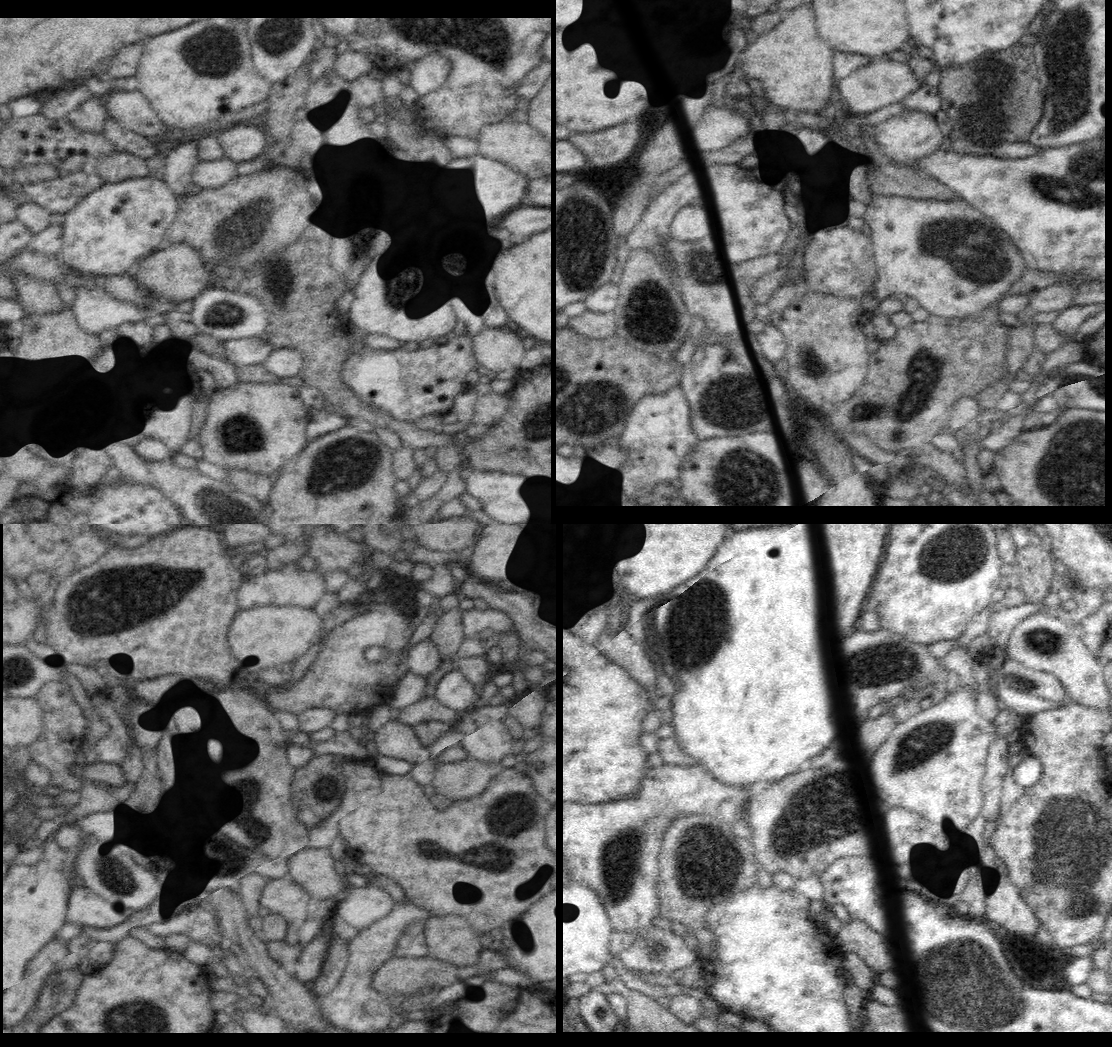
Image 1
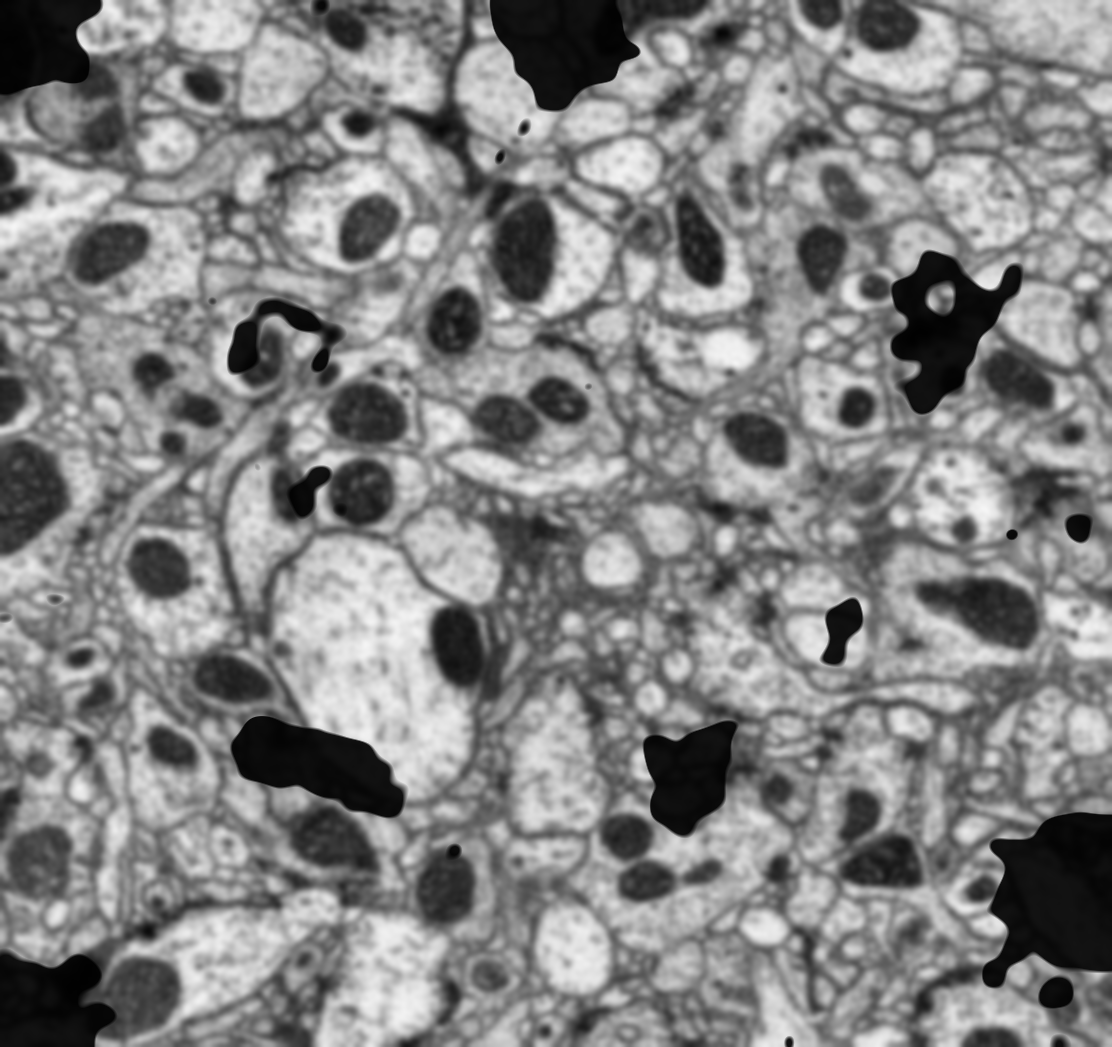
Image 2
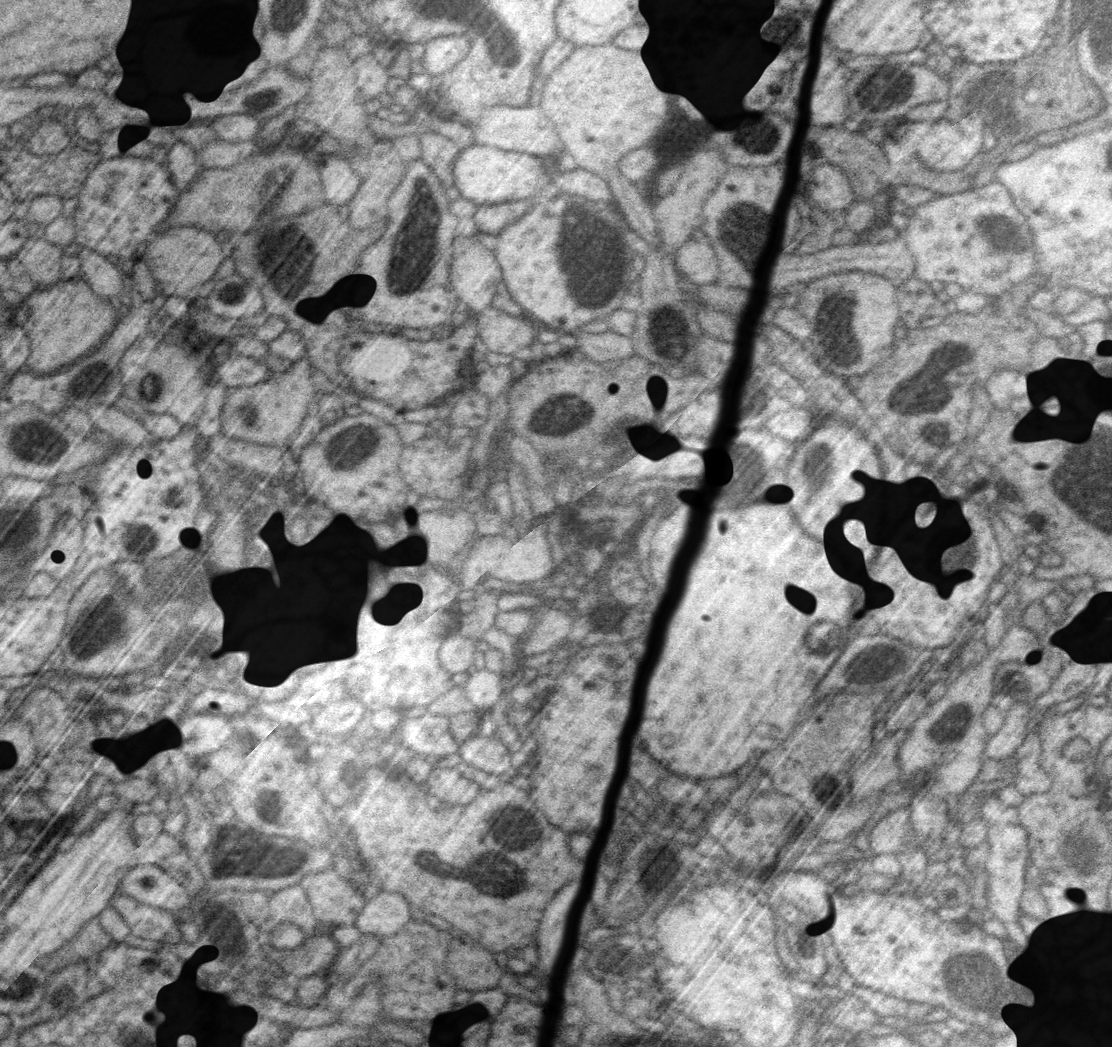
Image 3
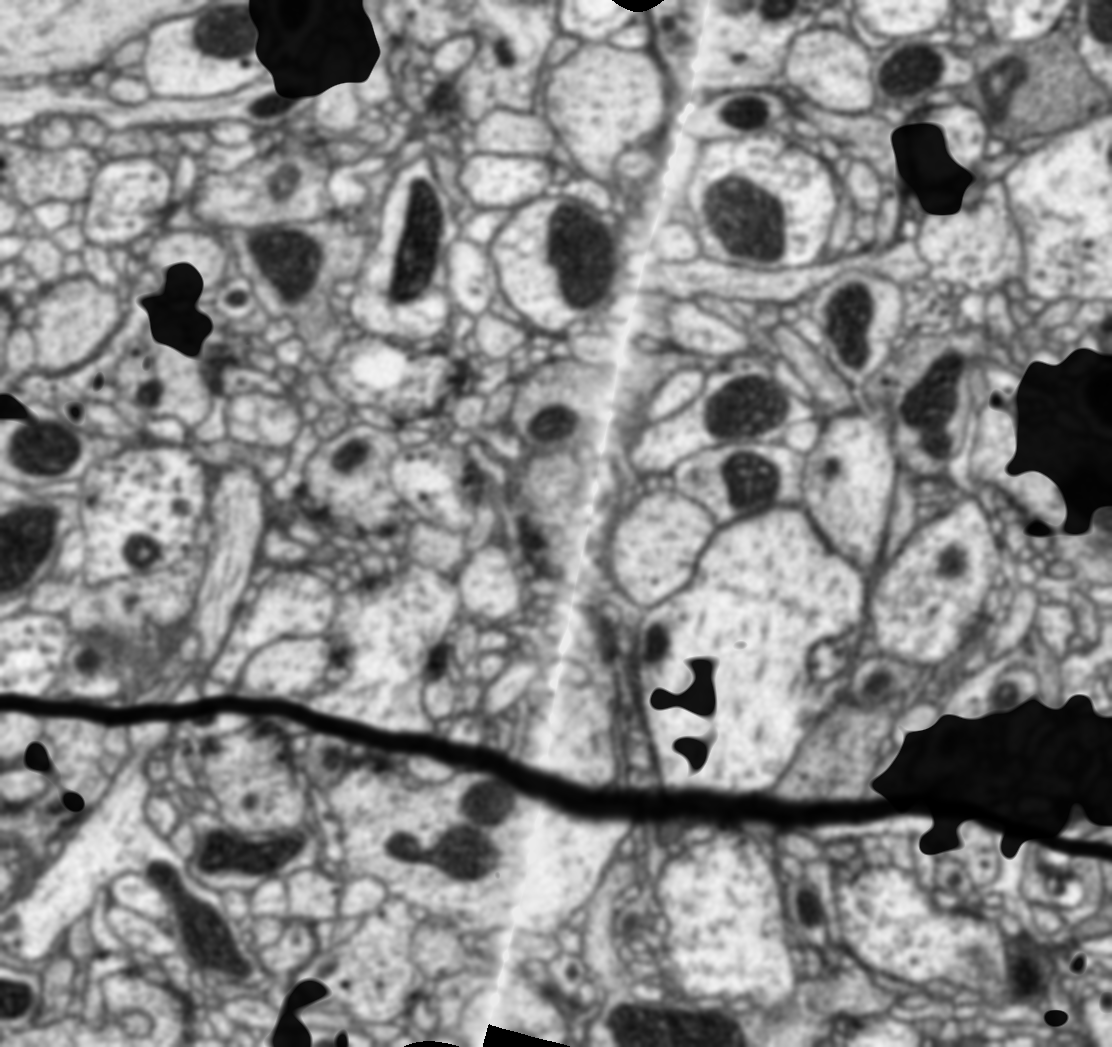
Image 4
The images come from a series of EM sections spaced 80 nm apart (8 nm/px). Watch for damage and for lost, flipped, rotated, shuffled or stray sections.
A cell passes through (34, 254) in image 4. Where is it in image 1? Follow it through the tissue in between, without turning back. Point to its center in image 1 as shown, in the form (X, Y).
(37, 298)

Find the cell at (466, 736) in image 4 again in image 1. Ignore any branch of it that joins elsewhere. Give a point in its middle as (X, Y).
(454, 691)

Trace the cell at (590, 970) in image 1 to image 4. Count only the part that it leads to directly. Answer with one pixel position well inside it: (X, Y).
(562, 864)

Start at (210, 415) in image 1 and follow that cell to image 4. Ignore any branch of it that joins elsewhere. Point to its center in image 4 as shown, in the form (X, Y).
(257, 419)

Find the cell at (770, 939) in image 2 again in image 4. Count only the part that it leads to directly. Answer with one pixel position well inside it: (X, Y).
(362, 896)

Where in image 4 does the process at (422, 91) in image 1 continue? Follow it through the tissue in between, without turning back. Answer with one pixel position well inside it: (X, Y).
(452, 57)

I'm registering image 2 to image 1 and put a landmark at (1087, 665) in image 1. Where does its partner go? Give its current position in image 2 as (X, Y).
(31, 685)

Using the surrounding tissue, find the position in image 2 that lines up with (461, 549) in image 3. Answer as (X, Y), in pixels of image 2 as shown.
(646, 538)

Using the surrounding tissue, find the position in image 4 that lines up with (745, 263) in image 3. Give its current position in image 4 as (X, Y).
(732, 240)

